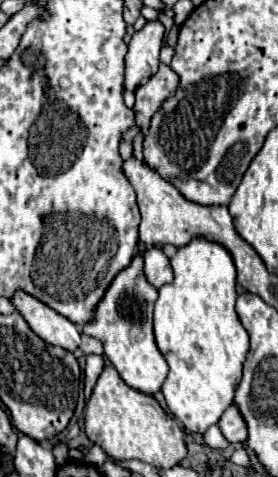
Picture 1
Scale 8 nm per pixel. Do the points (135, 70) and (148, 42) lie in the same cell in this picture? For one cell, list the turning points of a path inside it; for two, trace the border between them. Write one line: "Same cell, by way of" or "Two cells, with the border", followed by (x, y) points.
Same cell, by way of (142, 56)

